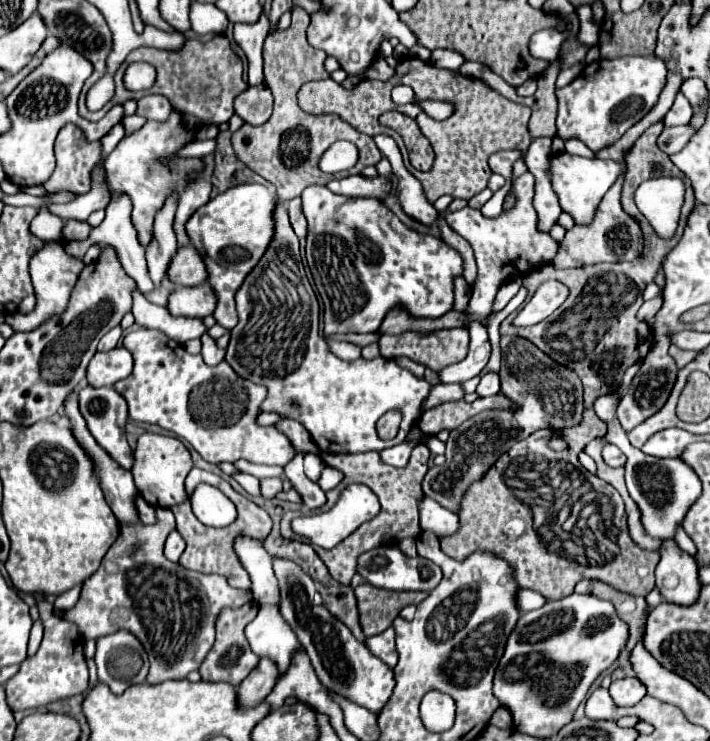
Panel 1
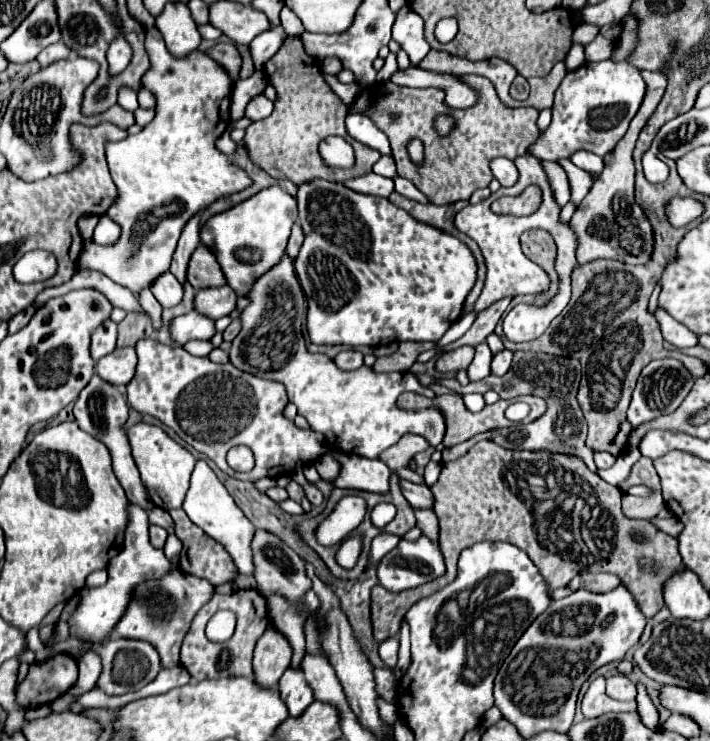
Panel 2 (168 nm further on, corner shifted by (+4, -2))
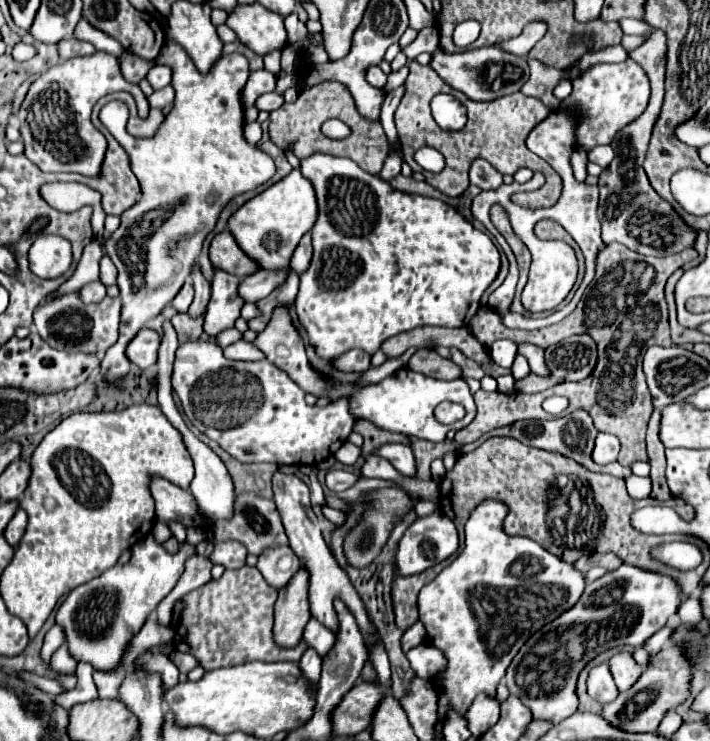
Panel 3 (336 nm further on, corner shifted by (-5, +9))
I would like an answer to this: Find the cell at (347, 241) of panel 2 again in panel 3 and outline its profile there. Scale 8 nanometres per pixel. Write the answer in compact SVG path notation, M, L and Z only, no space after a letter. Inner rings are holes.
M314 153L308 159L300 161L300 171L302 175L312 183L318 199L318 219L312 227L312 245L314 245L314 255L310 261L310 267L300 275L300 291L296 297L296 313L302 321L302 325L308 331L308 343L316 347L320 357L336 357L346 353L352 347L366 349L368 353L374 353L380 349L382 341L388 337L394 337L398 333L410 331L414 327L422 325L432 325L432 327L462 327L470 323L470 317L474 317L480 297L486 291L486 287L496 279L498 269L500 269L500 253L490 241L490 237L478 229L474 229L458 211L454 211L450 205L438 201L438 199L428 199L422 195L410 195L396 191L390 183L382 181L378 175L370 175L362 171L354 161L348 161L344 157L330 157L322 153Z

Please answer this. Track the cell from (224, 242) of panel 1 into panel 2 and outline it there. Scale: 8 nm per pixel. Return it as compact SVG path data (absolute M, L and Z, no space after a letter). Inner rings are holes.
M275 184L251 196L249 200L209 218L201 228L201 242L213 250L227 278L227 284L239 294L237 310L231 314L233 322L223 334L227 342L231 342L241 330L241 312L245 306L249 306L247 294L257 282L257 276L269 272L269 268L273 268L273 264L277 264L277 260L281 260L281 256L285 254L285 246L291 236L291 228L297 222L297 216L297 200L279 184Z

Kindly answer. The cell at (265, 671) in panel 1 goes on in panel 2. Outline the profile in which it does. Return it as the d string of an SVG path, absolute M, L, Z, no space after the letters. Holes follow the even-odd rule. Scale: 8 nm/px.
M269 622L255 646L253 658L255 680L265 688L275 688L283 672L289 668L289 660L293 656L291 650L293 648L289 648L285 636L275 628L273 622Z

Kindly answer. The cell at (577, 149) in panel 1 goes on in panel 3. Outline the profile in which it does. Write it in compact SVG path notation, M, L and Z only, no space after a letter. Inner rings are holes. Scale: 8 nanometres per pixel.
M598 145L598 147L594 147L594 149L588 151L588 159L592 163L598 163L600 167L606 167L614 159L614 151L612 151L610 145Z

